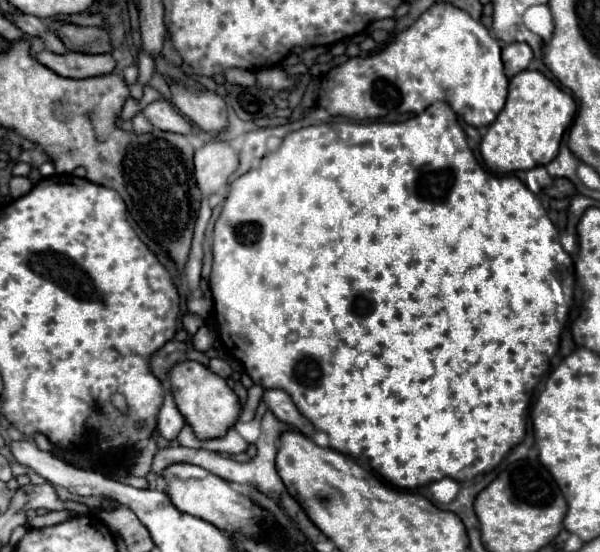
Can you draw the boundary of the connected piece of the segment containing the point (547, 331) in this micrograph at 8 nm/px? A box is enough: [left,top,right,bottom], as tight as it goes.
[211,102,575,488]

